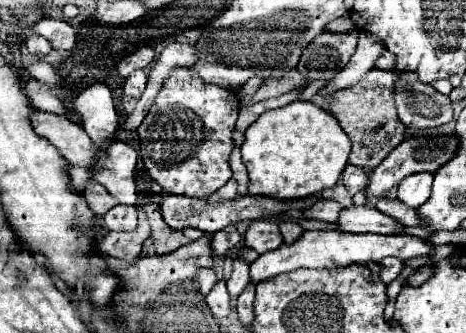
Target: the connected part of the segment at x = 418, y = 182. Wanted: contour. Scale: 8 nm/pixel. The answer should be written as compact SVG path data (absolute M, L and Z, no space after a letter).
M433 173L411 175L399 183L397 199L411 209L419 209L431 195L431 183L433 183Z

